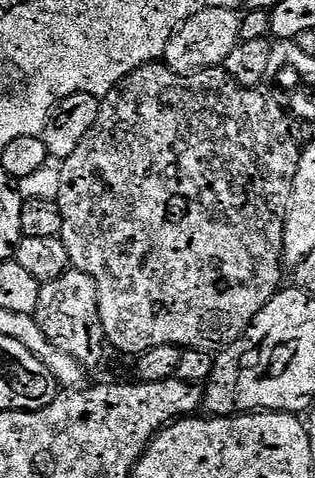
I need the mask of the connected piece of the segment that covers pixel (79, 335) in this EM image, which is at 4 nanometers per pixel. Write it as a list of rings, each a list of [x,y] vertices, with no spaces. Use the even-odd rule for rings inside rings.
[[[74,268],[60,278],[44,281],[39,287],[39,303],[33,315],[39,321],[39,330],[60,350],[83,366],[95,366],[103,358],[105,339],[97,284],[87,274]]]

